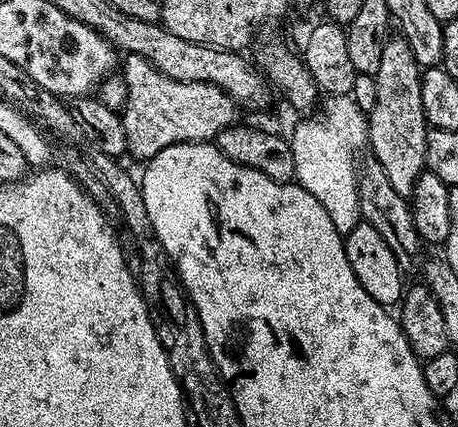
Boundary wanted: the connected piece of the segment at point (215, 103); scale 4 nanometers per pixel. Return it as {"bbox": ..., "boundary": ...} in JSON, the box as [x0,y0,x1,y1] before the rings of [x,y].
{"bbox":[121,54,237,161],"boundary":[[[128,54],[121,63],[121,76],[128,86],[128,99],[122,109],[125,139],[130,158],[146,161],[152,159],[161,149],[169,149],[169,145],[178,143],[205,143],[217,136],[236,122],[235,109],[237,103],[215,84],[186,83],[173,80],[161,73],[143,56]]]}

